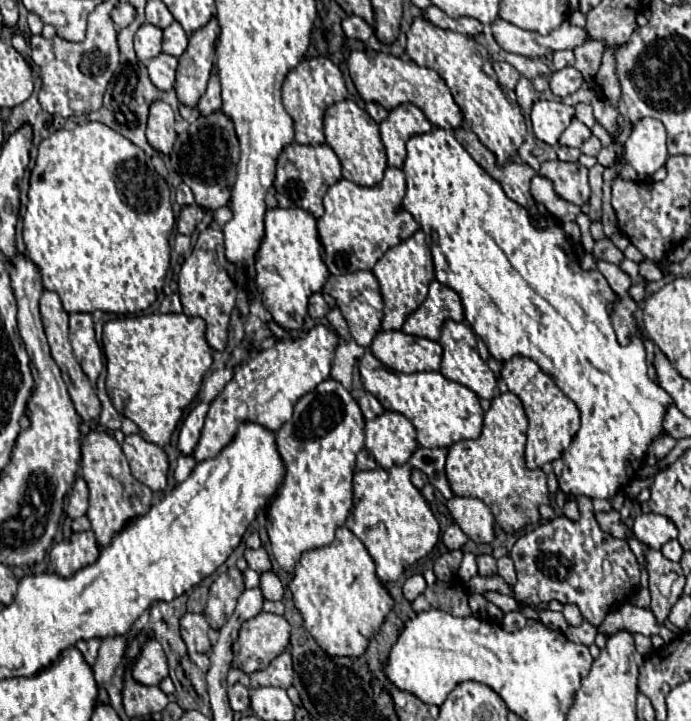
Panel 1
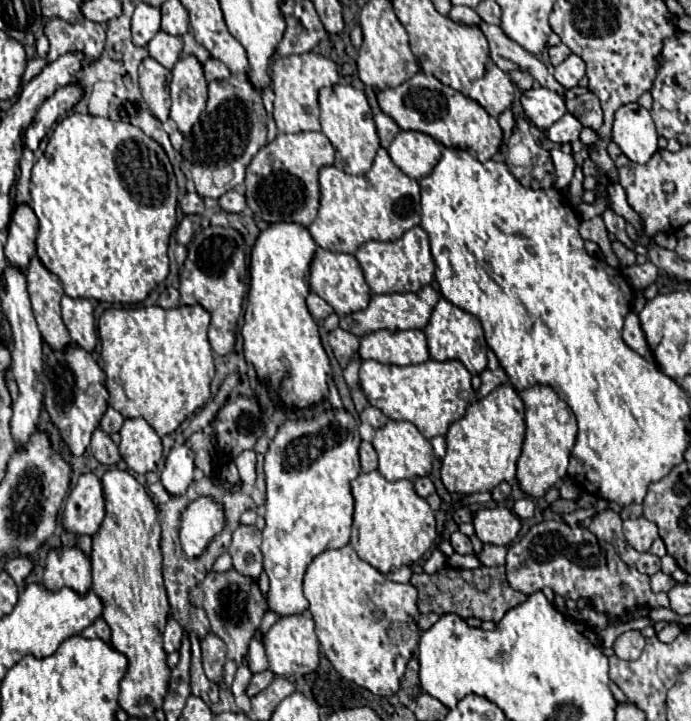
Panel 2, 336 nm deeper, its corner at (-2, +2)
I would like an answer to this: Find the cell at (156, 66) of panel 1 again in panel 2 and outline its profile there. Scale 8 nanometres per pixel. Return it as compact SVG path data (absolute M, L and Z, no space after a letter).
M159 30L147 44L147 50L149 50L149 56L155 58L159 64L163 64L165 68L173 68L173 64L181 58L183 40L179 36L171 36Z

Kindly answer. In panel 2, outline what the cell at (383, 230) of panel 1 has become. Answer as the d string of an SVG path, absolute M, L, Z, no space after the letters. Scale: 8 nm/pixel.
M385 148L377 150L371 170L363 176L351 176L335 166L323 166L319 170L319 186L321 208L309 226L309 234L325 250L355 254L369 240L399 240L409 228L421 222L417 212L421 200L419 184L393 164Z

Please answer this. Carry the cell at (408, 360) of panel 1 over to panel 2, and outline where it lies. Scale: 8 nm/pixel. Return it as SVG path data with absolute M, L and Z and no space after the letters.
M377 330L361 338L359 346L361 360L377 360L381 364L421 364L429 360L427 340L423 330Z

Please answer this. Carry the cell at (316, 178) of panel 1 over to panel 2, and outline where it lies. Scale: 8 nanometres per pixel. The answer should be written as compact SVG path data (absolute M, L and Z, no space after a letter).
M279 132L275 140L265 144L247 166L247 206L267 224L295 222L307 228L317 218L319 210L319 168L333 164L333 160L335 150L323 132Z

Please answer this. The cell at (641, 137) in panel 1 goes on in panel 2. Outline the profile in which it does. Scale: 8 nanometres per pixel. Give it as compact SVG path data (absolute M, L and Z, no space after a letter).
M637 102L625 104L615 112L611 140L637 164L645 164L657 150L657 132L649 110Z

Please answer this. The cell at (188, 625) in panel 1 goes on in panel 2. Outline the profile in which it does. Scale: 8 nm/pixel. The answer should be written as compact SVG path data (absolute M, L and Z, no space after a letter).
M207 634L201 640L203 650L203 668L211 682L221 684L223 682L223 664L225 664L225 644L215 634Z

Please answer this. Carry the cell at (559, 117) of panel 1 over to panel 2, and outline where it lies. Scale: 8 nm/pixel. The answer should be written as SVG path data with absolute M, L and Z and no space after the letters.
M531 88L523 92L521 106L523 106L525 116L539 130L547 130L553 122L557 122L567 112L563 96L547 88Z

